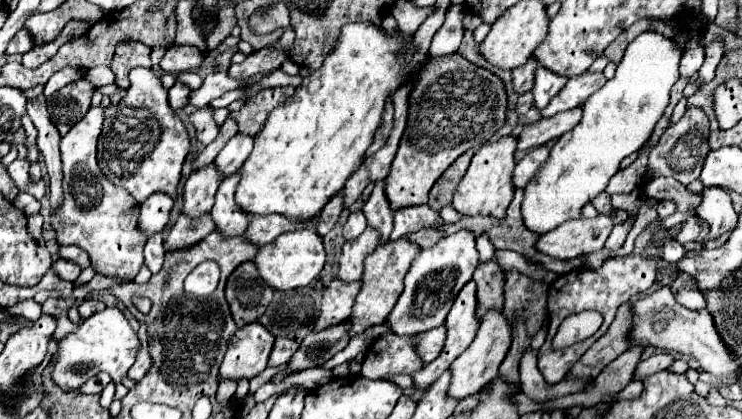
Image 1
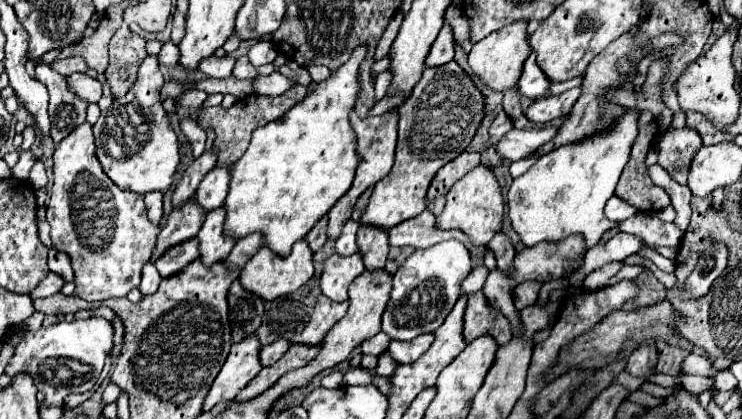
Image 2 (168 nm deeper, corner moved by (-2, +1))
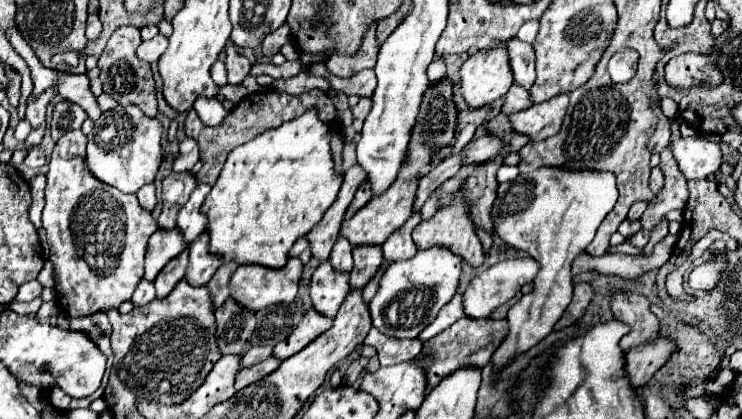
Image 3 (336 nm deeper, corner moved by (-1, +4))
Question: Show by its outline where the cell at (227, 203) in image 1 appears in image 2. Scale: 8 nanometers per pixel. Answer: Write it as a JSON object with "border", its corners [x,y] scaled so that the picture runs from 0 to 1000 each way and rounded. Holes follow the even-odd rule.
{"border":[[[302,494],[291,499],[288,508],[278,513],[278,527],[272,532],[272,547],[267,551],[267,594],[270,594],[270,623],[278,637],[286,637],[294,623],[302,623],[307,604],[315,589],[315,570],[307,570],[299,556],[302,532]]]}

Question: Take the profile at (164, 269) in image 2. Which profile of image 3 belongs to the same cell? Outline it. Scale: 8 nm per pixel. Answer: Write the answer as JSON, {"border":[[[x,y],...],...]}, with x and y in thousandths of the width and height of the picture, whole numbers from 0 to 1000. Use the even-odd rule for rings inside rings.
{"border":[[[247,597],[241,611],[236,611],[230,625],[225,625],[225,635],[214,649],[214,659],[209,663],[212,711],[225,706],[228,692],[236,687],[236,678],[249,659],[252,621],[255,621],[255,597]]]}

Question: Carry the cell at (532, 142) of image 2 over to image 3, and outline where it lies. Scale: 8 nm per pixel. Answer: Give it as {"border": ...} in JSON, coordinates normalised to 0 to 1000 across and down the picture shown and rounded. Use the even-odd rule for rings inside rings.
{"border":[[[651,325],[646,334],[637,334],[632,344],[632,358],[629,358],[629,372],[627,372],[627,391],[632,387],[656,387],[662,377],[667,377],[670,368],[678,363],[683,344],[675,334],[675,329],[667,329],[667,325]]]}

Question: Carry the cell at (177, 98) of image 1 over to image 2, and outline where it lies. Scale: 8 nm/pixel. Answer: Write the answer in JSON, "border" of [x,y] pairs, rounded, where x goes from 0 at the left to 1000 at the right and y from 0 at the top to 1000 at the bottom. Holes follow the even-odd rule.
{"border":[[[253,217],[253,222],[248,222],[245,227],[245,236],[243,236],[243,251],[245,255],[261,255],[261,260],[267,260],[267,255],[272,255],[272,246],[278,241],[278,222],[275,217]]]}

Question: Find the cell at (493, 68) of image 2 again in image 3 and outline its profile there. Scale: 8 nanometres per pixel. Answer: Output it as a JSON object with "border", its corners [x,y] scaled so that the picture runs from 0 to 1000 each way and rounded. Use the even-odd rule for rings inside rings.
{"border":[[[683,100],[635,129],[621,158],[624,234],[635,258],[678,234],[691,200]]]}

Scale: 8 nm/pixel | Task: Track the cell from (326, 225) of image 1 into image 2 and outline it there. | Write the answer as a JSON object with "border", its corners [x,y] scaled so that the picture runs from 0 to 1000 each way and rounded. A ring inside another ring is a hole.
{"border":[[[434,518],[412,561],[412,580],[423,604],[439,580],[439,537],[442,537],[442,518]]]}

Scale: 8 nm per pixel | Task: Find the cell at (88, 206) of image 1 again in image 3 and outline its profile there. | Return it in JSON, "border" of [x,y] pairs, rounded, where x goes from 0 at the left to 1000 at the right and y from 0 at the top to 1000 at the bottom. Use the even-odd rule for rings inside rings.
{"border":[[[96,310],[77,334],[74,358],[66,382],[63,411],[63,453],[61,453],[61,496],[58,496],[58,544],[63,549],[66,578],[66,621],[74,635],[74,687],[80,730],[96,754],[125,749],[142,740],[144,730],[160,730],[174,716],[193,663],[193,611],[198,597],[201,563],[214,544],[182,463],[166,463],[136,430],[131,430],[117,401],[117,325],[109,310]]]}

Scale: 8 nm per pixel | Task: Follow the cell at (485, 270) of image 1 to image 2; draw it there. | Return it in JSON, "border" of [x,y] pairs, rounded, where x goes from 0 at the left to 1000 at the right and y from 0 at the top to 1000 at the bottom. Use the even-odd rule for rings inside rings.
{"border":[[[650,695],[631,714],[623,800],[628,819],[636,819],[647,800],[660,800],[671,823],[679,823],[679,752],[660,733]]]}

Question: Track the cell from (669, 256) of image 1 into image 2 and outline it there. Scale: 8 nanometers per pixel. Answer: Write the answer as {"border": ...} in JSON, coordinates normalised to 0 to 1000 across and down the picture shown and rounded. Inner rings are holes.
{"border":[[[860,508],[838,527],[836,551],[860,561],[881,589],[914,589],[919,570],[919,551],[908,532],[895,532],[881,508]]]}

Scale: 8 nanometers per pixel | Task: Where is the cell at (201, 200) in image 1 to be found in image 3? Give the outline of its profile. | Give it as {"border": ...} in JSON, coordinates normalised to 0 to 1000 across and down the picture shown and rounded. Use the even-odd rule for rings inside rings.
{"border":[[[214,544],[201,568],[201,587],[198,587],[198,606],[195,606],[195,663],[206,668],[217,649],[217,640],[230,616],[244,606],[249,592],[252,592],[252,578],[249,578],[247,558],[241,558],[239,544],[230,544],[230,549]]]}

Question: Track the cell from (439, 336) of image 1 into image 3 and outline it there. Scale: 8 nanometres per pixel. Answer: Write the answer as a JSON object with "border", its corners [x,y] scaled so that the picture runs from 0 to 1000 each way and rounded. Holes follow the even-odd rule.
{"border":[[[503,783],[495,797],[489,821],[500,821],[500,826],[508,831],[508,850],[513,859],[513,874],[530,874],[530,869],[554,859],[565,845],[565,835],[570,835],[570,816],[565,807],[559,807],[559,811],[535,811],[535,807],[519,802],[508,783]]]}

